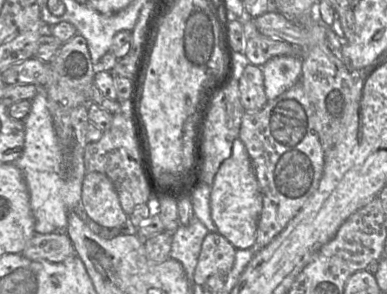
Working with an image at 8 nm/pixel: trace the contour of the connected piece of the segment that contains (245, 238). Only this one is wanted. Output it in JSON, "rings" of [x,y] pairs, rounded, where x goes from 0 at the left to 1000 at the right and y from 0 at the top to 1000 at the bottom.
{"rings":[[[607,473],[599,486],[597,531],[571,558],[545,629],[545,735],[563,793],[610,847],[651,847],[677,707],[677,660],[641,514],[620,473]]]}

